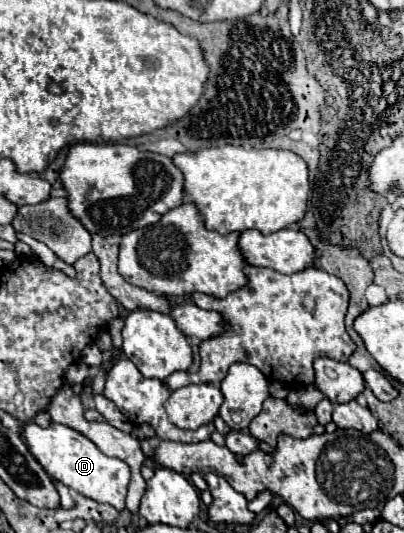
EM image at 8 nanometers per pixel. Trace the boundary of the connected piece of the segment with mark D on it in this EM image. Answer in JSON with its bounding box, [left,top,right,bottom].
[22,423,130,511]

